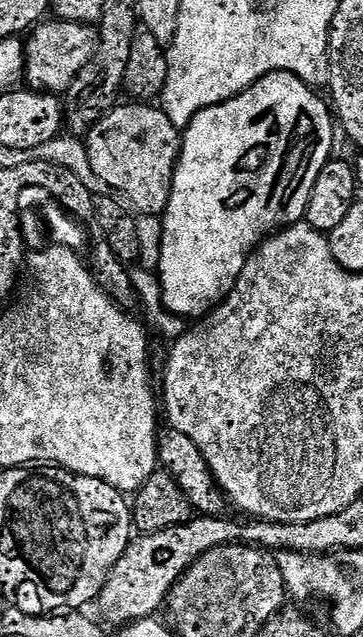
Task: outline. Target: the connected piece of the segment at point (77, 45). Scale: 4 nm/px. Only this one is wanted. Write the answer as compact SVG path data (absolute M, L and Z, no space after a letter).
M46 19L34 25L29 37L30 42L27 40L24 45L24 81L39 93L65 94L72 79L93 59L98 46L95 26L81 21Z

